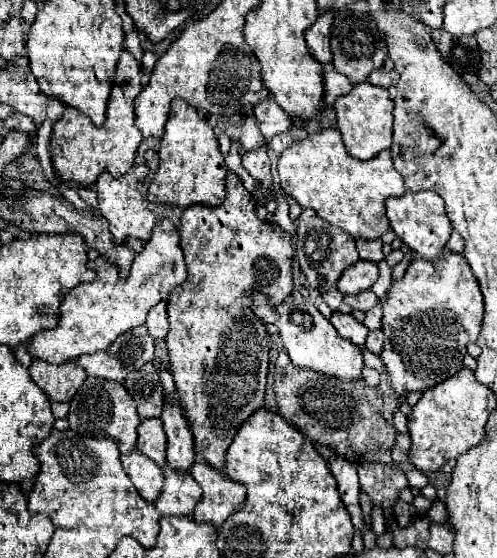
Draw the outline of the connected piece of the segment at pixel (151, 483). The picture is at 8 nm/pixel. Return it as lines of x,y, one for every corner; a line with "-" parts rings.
136,450
130,454
120,454
120,460
124,466
124,472
132,480
138,494
146,502
154,502
160,496
162,484
164,484
162,468
154,464
150,458
146,458
144,454
138,454

